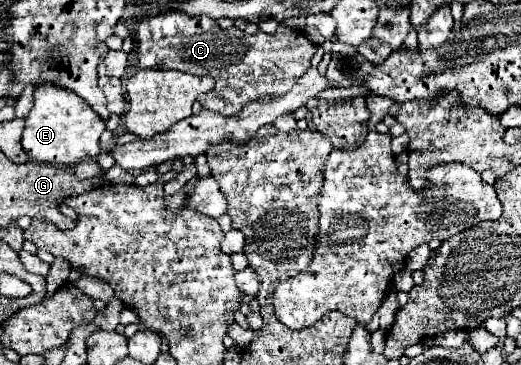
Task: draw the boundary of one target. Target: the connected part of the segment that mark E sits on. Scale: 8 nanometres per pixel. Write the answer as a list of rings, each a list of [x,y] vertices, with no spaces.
[[[55,85],[35,87],[35,105],[25,121],[21,145],[31,161],[51,165],[75,165],[79,161],[95,159],[99,149],[99,137],[105,131],[105,121],[73,91],[57,89]]]

